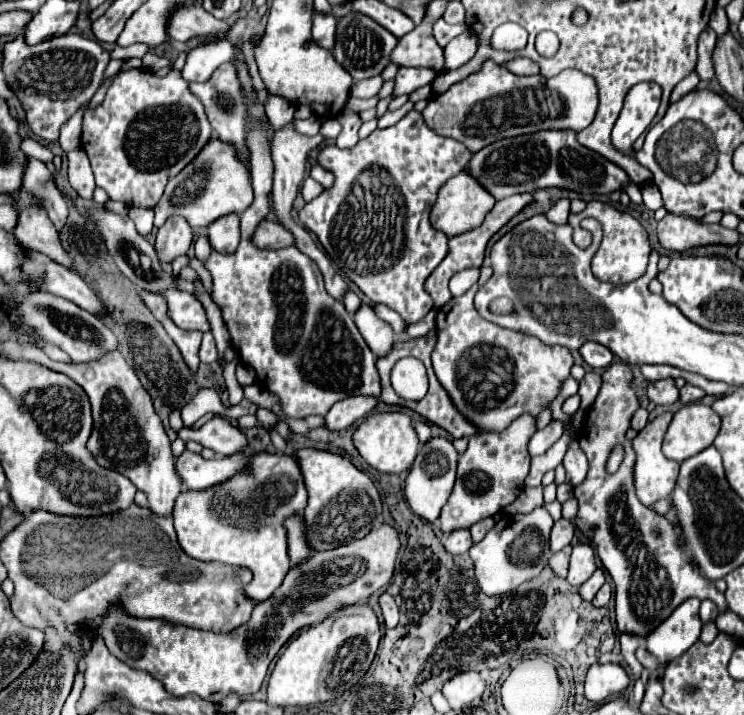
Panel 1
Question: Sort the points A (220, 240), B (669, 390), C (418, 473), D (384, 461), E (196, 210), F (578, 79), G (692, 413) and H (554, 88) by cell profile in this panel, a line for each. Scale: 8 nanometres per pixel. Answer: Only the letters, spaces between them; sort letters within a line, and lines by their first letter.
A
B
C
D
E
F H
G

